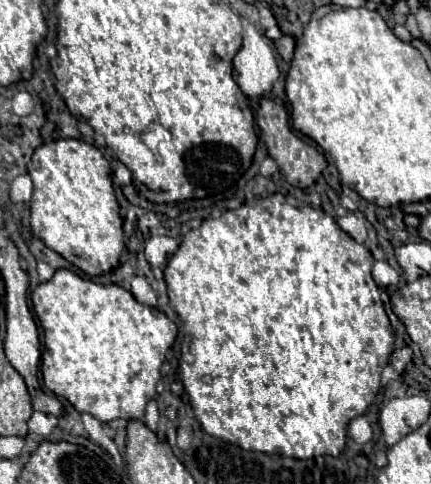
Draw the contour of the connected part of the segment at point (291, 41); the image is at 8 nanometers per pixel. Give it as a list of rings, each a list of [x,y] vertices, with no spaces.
[[[281,36],[281,38],[273,40],[273,44],[275,44],[277,52],[281,54],[281,58],[283,58],[285,62],[289,62],[289,60],[291,60],[291,56],[293,56],[293,46],[295,46],[295,38],[293,38],[293,36]]]

